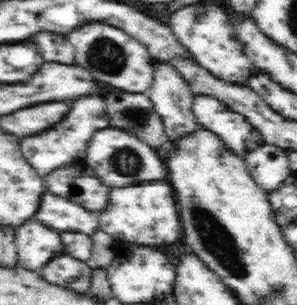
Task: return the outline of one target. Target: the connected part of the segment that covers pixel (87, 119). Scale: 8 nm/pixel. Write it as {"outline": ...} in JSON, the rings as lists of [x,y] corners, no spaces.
{"outline":[[[89,96],[89,98],[81,98],[77,102],[73,102],[73,110],[71,114],[65,118],[65,122],[59,122],[55,128],[41,132],[39,136],[29,136],[21,140],[21,150],[25,154],[25,158],[29,160],[29,164],[41,174],[51,174],[57,168],[67,168],[69,164],[73,164],[79,158],[85,158],[87,154],[87,146],[91,136],[97,130],[109,127],[109,115],[107,114],[107,105],[105,99],[97,98],[97,96]]]}

